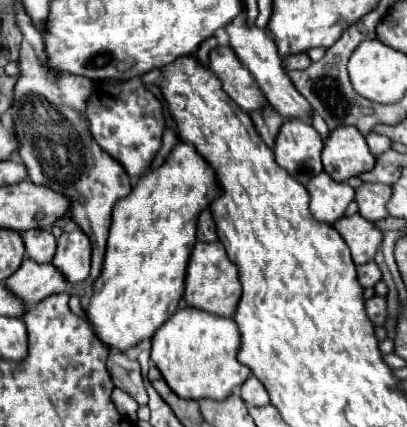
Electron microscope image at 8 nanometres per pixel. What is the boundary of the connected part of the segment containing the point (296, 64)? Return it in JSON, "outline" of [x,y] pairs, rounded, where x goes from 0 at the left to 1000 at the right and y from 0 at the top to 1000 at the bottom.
{"outline":[[[730,124],[730,129],[700,133],[700,138],[695,138],[695,152],[700,152],[700,162],[715,166],[715,162],[749,162],[749,157],[764,152],[764,143],[759,143],[754,124]]]}

